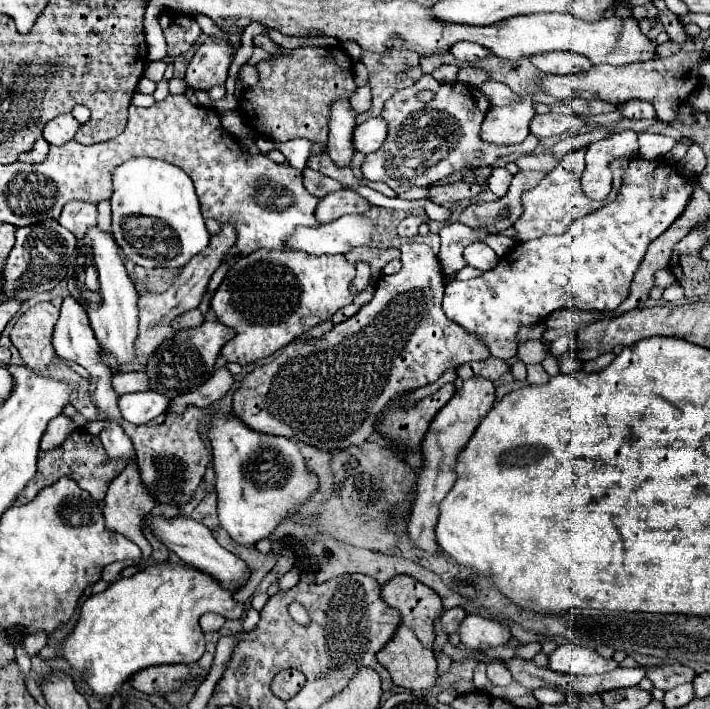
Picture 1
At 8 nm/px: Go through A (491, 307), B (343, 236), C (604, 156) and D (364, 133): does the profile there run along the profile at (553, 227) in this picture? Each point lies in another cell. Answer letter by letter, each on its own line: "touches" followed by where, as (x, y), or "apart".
A: touches (564, 231)
B: apart
C: touches (580, 180)
D: apart

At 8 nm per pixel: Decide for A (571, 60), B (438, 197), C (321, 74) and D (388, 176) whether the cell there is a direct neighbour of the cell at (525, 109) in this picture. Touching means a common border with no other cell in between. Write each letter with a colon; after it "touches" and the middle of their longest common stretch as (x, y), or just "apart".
A: apart
B: apart
C: apart
D: touches (496, 143)

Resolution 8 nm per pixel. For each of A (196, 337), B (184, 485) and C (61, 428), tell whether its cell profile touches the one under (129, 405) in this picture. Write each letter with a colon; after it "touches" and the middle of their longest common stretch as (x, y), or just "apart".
A: touches (160, 393)
B: touches (146, 421)
C: apart

